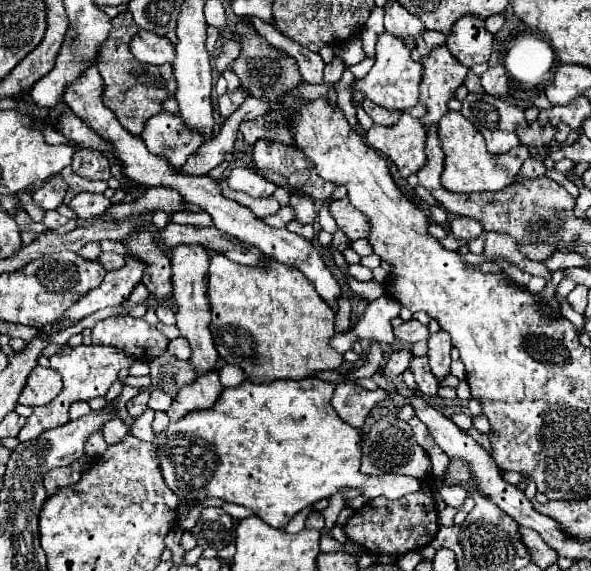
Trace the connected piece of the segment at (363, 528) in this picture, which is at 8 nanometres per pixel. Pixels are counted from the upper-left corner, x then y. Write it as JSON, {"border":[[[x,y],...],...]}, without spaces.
{"border":[[[425,485],[415,495],[405,495],[397,501],[389,501],[385,497],[377,497],[365,503],[359,511],[353,513],[353,517],[347,521],[345,535],[349,541],[365,547],[367,551],[379,555],[379,553],[407,553],[413,549],[421,549],[433,541],[437,535],[437,509],[433,501],[433,489],[431,485]]]}

